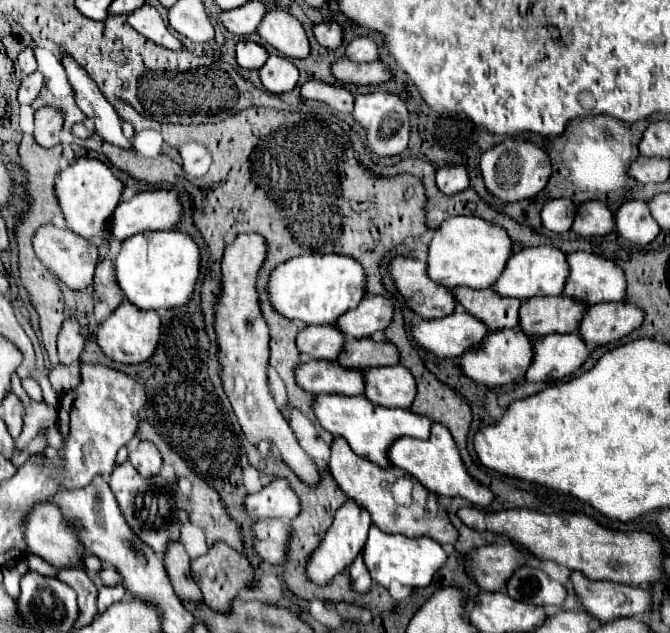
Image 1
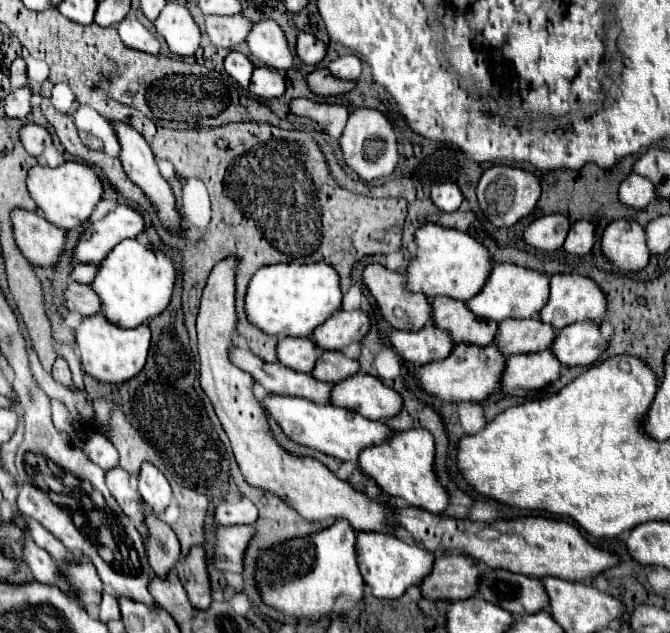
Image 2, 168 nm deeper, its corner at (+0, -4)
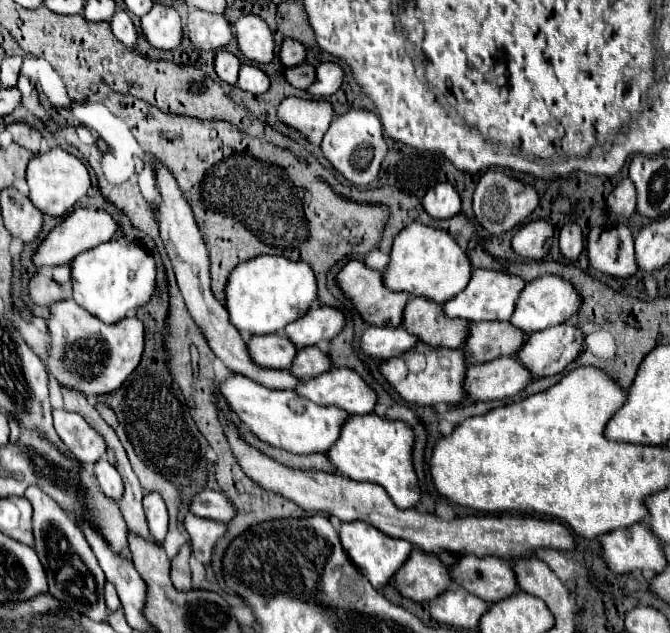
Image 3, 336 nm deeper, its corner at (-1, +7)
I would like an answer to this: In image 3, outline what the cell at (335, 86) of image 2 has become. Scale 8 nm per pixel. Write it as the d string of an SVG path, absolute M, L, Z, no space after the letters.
M301 64L295 68L287 68L283 72L283 78L293 86L293 88L301 88L307 90L311 80L315 80L315 68L311 64Z

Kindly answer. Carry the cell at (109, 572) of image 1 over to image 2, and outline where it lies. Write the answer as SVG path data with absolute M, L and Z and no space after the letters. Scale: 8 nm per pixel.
M78 555L78 561L66 569L66 575L70 575L70 581L80 593L80 605L96 607L102 595L102 581L98 579L98 573L90 565L90 561Z

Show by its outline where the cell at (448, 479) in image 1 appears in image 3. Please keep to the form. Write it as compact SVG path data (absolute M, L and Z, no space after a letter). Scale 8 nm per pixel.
M375 412L363 416L349 416L339 430L339 438L325 452L337 474L349 476L357 482L375 482L393 500L397 508L415 508L419 504L417 476L411 464L413 432L403 422L391 422L375 416Z

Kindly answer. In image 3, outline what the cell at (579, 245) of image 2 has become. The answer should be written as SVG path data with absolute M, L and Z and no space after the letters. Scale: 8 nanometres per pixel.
M571 222L571 224L565 224L559 232L559 252L575 262L579 258L579 254L583 252L583 234L581 234L581 228Z

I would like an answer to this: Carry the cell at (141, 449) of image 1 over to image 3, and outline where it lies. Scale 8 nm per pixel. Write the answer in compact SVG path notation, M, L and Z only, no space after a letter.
M147 494L143 498L143 508L145 508L145 516L147 516L147 524L149 524L149 532L153 536L153 540L157 544L163 542L165 534L167 534L167 508L165 502L161 500L159 494Z

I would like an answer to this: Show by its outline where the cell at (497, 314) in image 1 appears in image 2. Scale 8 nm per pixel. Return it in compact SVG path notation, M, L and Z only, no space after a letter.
M434 299L432 301L432 321L436 327L442 327L446 331L452 333L454 343L474 343L474 345L490 345L494 341L494 335L498 331L498 323L490 323L488 319L478 319L478 315L474 315L466 303L458 301L458 299Z

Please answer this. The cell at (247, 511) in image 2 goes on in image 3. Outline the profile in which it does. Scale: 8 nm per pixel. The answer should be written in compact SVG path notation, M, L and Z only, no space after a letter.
M203 490L203 492L199 492L191 498L189 512L193 512L199 518L217 520L217 522L227 524L227 522L231 522L231 516L235 514L235 508L231 508L231 504L227 504L227 500L223 500L221 492Z

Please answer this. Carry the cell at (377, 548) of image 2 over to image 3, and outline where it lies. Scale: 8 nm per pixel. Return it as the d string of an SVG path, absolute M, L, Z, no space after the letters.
M341 522L339 526L339 538L341 538L341 546L345 550L345 554L351 558L351 562L359 568L359 572L375 586L379 588L381 584L391 582L391 576L395 570L399 570L407 556L411 554L411 544L407 544L407 540L395 540L389 536L383 536L377 528L369 526L367 522Z

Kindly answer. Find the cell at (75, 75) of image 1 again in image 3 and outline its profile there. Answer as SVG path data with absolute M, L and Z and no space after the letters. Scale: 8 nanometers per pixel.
M163 164L155 166L157 172L157 186L161 192L161 206L159 206L159 230L161 230L161 240L163 246L169 254L175 278L177 278L177 286L183 294L185 306L191 314L191 318L195 320L197 328L201 330L201 334L205 336L209 348L215 352L217 358L221 358L221 362L237 374L249 376L269 388L279 388L279 390L293 390L295 384L299 384L299 380L295 380L295 376L291 376L287 370L267 370L267 368L255 368L255 364L251 364L251 358L247 356L245 350L245 342L241 340L239 332L235 332L235 328L231 328L231 322L227 320L227 310L223 308L221 302L215 300L211 288L209 288L209 258L207 258L207 248L203 242L203 236L195 224L193 212L189 208L189 204L185 202L183 194L179 192L179 186L175 184L175 178L171 176L171 172L167 172L167 168Z

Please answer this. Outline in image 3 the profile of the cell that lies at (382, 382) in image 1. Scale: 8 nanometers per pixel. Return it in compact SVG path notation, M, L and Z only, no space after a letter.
M331 368L321 376L301 380L295 392L319 406L335 406L347 414L373 412L375 406L375 392L349 368Z

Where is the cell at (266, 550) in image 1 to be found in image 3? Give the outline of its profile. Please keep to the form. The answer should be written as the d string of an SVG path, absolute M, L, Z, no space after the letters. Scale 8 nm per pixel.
M185 514L183 526L189 534L189 546L191 546L193 556L201 564L209 564L213 544L221 538L221 534L225 530L225 524L215 524L213 520L199 520L199 516Z

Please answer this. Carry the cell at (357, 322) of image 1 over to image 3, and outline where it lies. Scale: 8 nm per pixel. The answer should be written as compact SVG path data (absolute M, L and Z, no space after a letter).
M311 306L305 316L299 320L287 324L283 328L283 334L297 346L297 348L307 348L307 346L317 346L321 340L331 340L335 338L345 326L345 316L327 306Z

